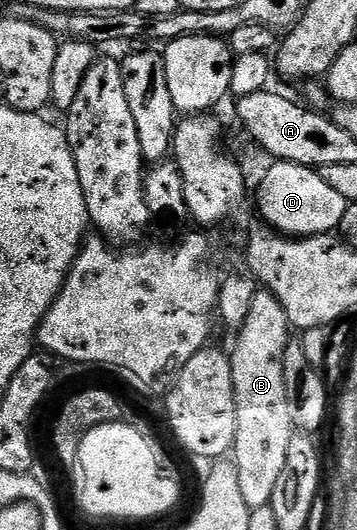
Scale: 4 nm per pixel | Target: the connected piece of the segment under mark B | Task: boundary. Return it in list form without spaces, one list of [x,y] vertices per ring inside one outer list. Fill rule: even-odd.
[[[259,291],[252,299],[252,308],[248,311],[248,319],[236,333],[238,342],[234,345],[234,353],[229,354],[232,367],[232,383],[236,399],[236,439],[232,450],[232,460],[236,467],[236,475],[240,479],[240,492],[244,494],[244,503],[250,510],[269,505],[272,491],[276,491],[276,482],[284,471],[284,459],[288,459],[288,443],[296,436],[294,420],[288,415],[288,395],[284,391],[284,363],[282,356],[286,344],[292,340],[292,326],[284,307],[269,291]]]

